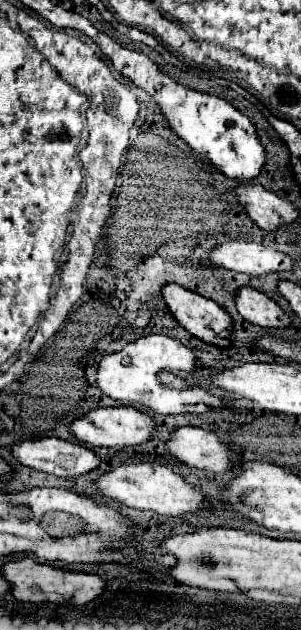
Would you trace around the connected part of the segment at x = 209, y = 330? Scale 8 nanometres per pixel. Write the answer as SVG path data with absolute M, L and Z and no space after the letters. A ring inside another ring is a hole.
M166 285L162 295L186 331L208 345L230 347L230 335L234 331L232 317L218 303L178 285Z

